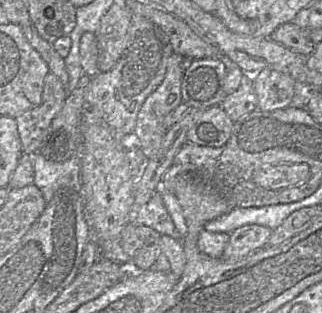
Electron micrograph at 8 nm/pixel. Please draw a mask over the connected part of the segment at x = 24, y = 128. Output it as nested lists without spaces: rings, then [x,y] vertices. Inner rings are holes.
[[[50,71],[44,78],[42,102],[16,117],[23,152],[34,154],[41,149],[54,117],[62,109],[68,90]]]

